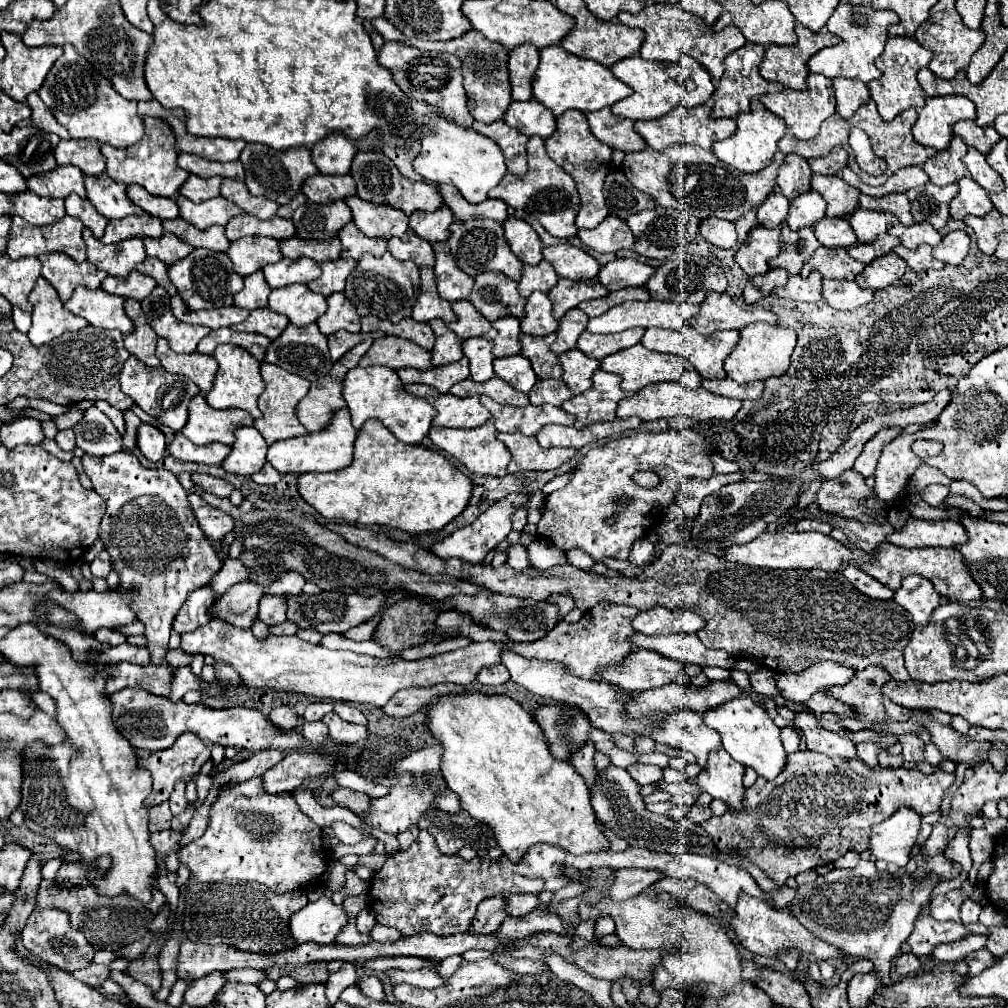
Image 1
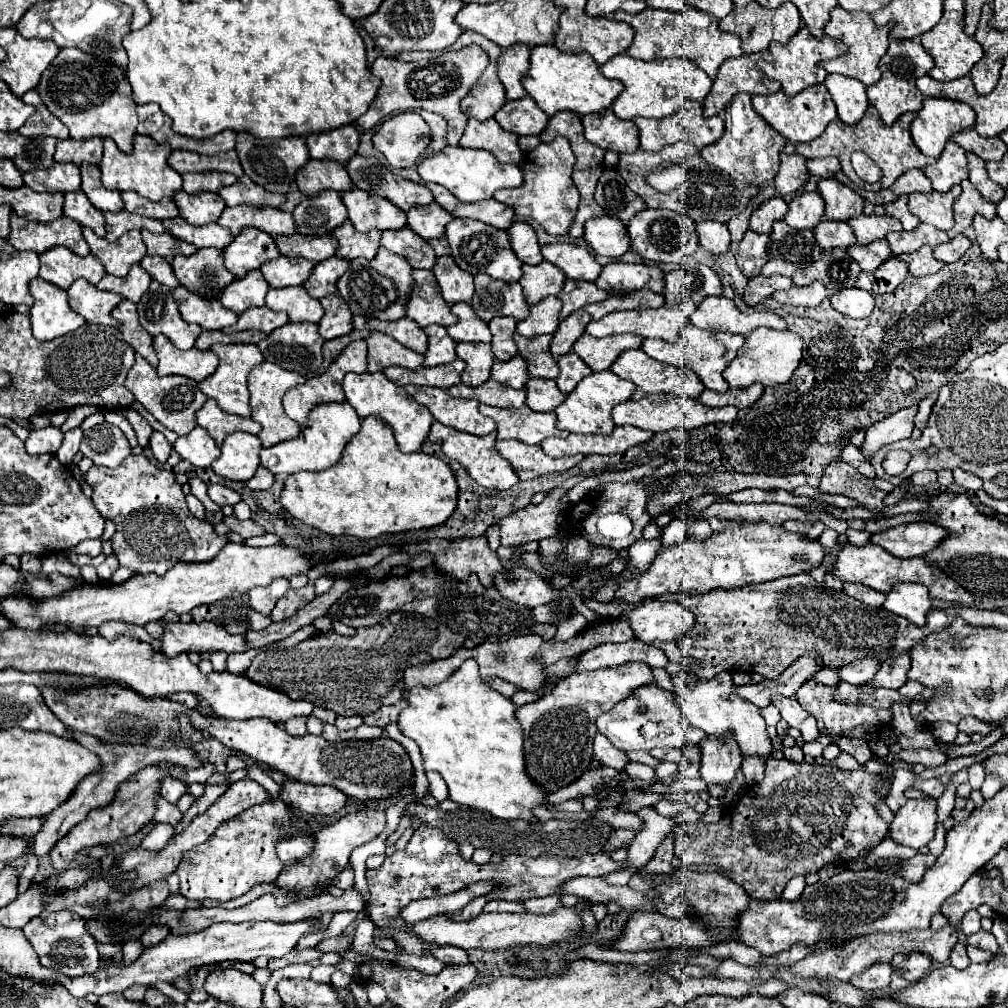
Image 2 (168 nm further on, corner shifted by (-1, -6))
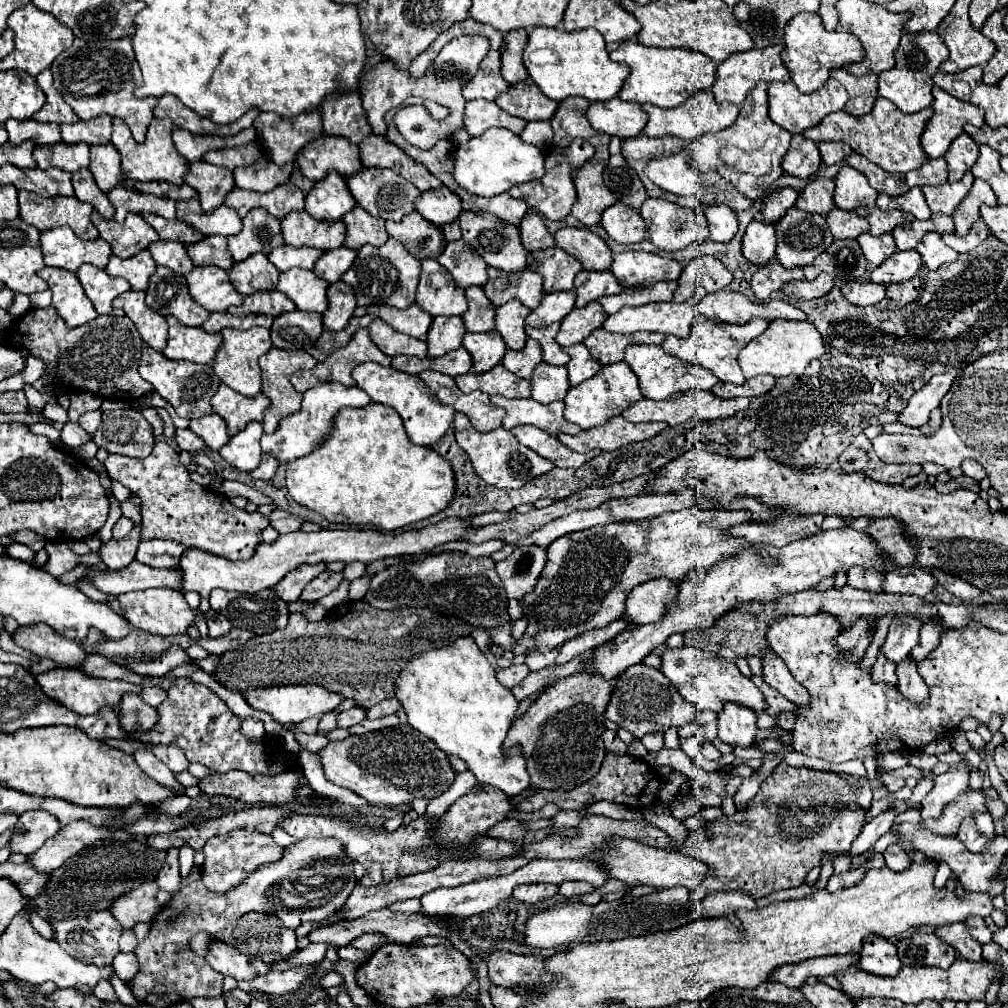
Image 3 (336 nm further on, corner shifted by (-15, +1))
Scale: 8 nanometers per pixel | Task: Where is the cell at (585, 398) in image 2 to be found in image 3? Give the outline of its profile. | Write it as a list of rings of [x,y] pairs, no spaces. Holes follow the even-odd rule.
[[[614,363],[614,365],[604,365],[594,377],[586,379],[584,383],[572,387],[564,399],[564,417],[566,421],[570,423],[576,423],[580,425],[582,429],[590,429],[590,427],[600,427],[604,423],[608,423],[612,417],[616,415],[622,415],[622,411],[642,399],[642,389],[640,389],[640,383],[634,375],[634,371],[624,363]]]

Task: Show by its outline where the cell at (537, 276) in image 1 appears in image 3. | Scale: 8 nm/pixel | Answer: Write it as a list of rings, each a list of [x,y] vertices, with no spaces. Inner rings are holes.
[[[552,247],[548,251],[532,251],[528,255],[528,269],[544,277],[544,291],[570,291],[576,273],[582,269],[580,261],[566,251]]]

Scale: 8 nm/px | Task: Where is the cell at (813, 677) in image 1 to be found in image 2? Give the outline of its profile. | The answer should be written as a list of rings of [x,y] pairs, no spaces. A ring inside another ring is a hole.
[[[862,658],[858,662],[842,666],[838,672],[840,672],[842,682],[850,682],[850,684],[860,686],[862,682],[868,682],[870,678],[874,678],[874,674],[878,670],[880,670],[880,662],[876,658]]]

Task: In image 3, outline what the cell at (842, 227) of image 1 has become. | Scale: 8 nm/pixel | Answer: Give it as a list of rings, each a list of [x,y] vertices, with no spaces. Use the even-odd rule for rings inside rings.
[[[834,207],[828,215],[828,229],[834,239],[856,239],[862,233],[868,233],[868,221],[858,217],[856,211],[842,211]]]

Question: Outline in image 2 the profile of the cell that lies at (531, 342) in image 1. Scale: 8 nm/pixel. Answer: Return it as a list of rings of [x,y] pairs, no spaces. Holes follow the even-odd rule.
[[[520,334],[512,336],[518,354],[528,362],[528,374],[534,378],[558,378],[558,366],[556,358],[550,354],[548,346],[552,336],[550,334],[540,334],[532,338],[524,338]]]

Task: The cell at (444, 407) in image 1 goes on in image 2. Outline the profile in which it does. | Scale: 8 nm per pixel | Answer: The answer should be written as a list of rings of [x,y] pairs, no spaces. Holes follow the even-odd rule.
[[[406,386],[408,394],[422,406],[426,406],[432,416],[442,422],[444,426],[456,428],[460,432],[468,432],[474,436],[486,436],[496,430],[494,420],[482,416],[478,412],[476,400],[464,400],[464,398],[452,398],[442,388],[432,386]]]

